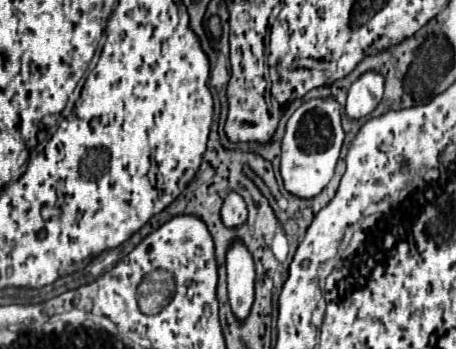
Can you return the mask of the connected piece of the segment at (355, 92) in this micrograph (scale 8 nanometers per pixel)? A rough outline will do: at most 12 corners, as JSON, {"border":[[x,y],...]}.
{"border":[[361,74],[349,88],[347,116],[371,114],[383,98],[385,76]]}

